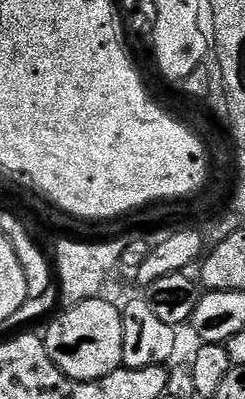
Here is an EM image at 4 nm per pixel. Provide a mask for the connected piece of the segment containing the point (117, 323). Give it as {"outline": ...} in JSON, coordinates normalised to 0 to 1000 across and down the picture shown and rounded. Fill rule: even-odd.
{"outline":[[[416,749],[351,752],[273,769],[180,830],[188,875],[212,907],[229,907],[265,942],[302,952],[404,952],[502,920],[498,772]]]}

